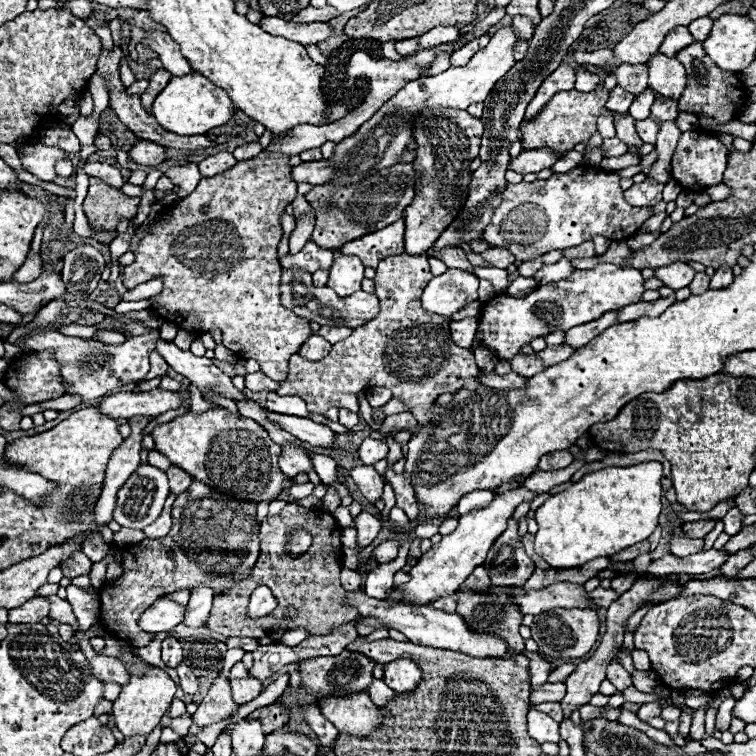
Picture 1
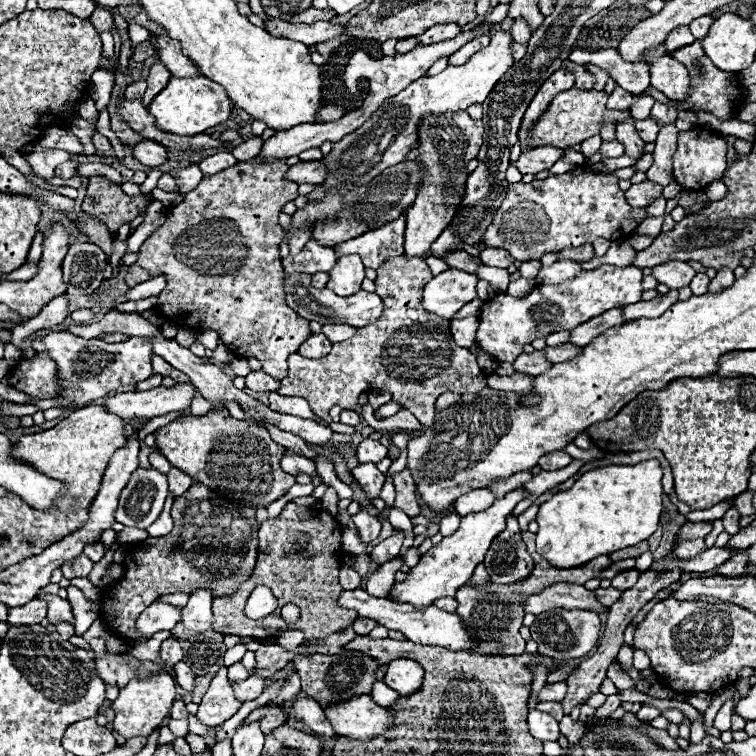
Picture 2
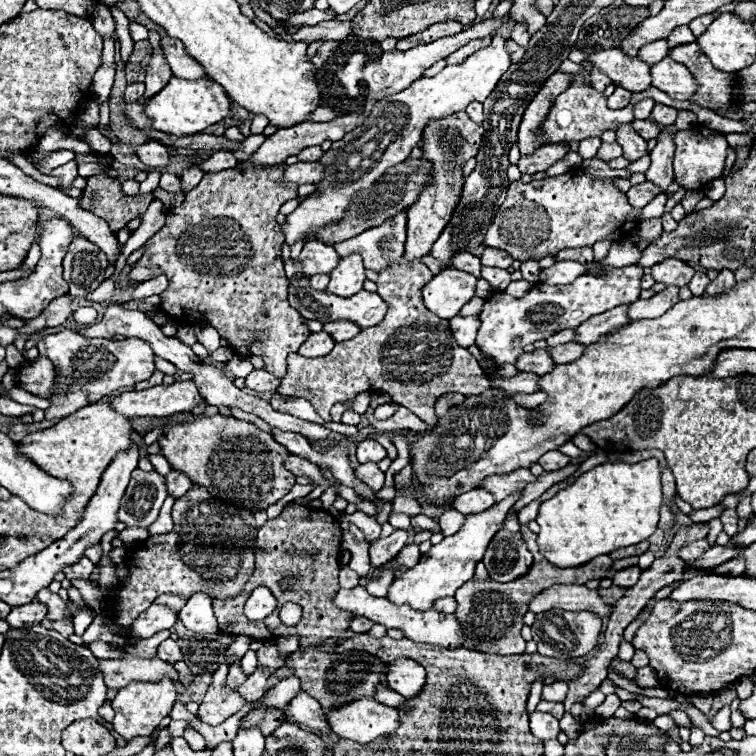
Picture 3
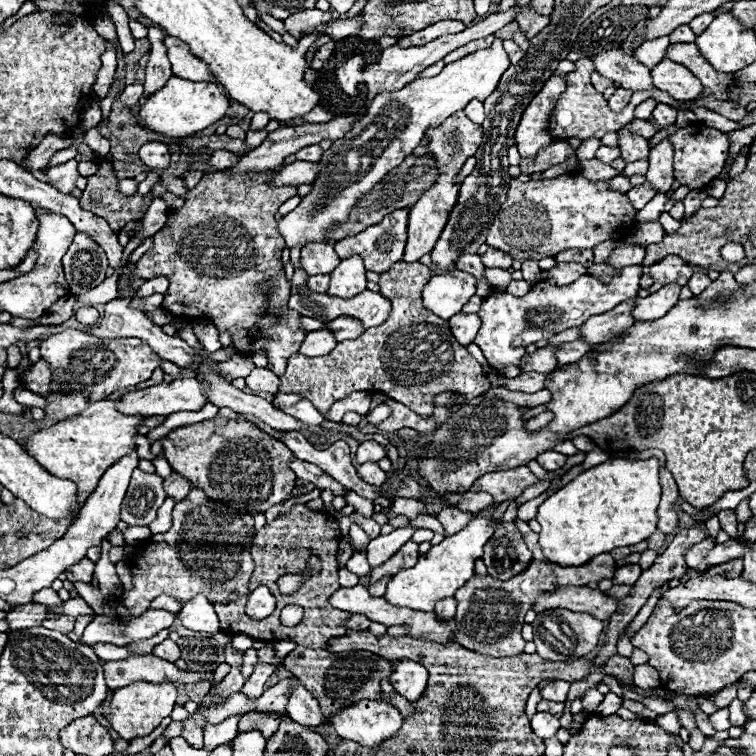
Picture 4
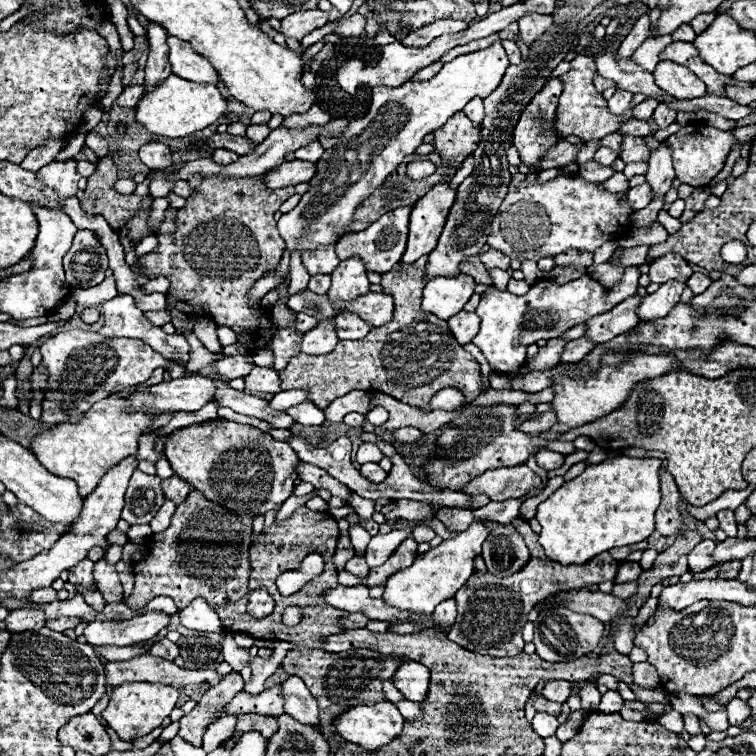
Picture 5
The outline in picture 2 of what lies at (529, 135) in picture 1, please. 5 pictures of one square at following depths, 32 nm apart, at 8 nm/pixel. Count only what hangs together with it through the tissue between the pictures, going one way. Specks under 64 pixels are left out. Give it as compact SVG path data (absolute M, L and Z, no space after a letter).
M570 88L566 92L556 94L556 98L550 102L548 110L538 118L536 126L532 126L532 130L528 130L530 146L532 148L536 148L536 146L556 146L560 150L568 150L574 144L580 144L586 138L598 134L602 120L620 122L620 120L626 120L630 116L628 110L626 112L608 110L606 100L608 100L608 94L598 92L598 90L584 92L584 90L578 90L578 88Z

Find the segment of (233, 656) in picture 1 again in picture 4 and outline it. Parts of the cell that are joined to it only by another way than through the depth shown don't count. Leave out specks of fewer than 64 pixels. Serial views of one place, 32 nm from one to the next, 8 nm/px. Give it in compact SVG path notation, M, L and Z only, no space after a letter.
M236 634L232 637L233 648L239 652L245 652L252 647L254 640L245 634Z

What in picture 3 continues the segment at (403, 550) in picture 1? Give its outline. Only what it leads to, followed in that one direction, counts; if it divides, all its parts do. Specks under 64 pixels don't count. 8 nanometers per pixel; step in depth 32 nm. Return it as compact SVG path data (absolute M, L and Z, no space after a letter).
M382 570L380 576L372 576L366 584L366 590L370 592L372 596L384 596L388 592L388 586L392 584L392 578L394 578L394 572L392 570Z

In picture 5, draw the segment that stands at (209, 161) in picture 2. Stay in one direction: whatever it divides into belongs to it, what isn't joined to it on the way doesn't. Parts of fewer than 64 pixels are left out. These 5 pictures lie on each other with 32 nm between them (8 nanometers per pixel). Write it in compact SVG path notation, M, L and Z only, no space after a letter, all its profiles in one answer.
M214 150L212 152L212 160L220 166L228 166L232 162L236 162L240 156L236 152L230 152L230 150Z

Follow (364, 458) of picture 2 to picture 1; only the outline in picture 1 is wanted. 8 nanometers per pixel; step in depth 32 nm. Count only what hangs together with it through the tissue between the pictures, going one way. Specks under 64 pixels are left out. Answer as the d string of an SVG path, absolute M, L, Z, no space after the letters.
M366 438L358 448L358 456L362 464L376 464L378 460L386 458L386 454L388 454L388 444L374 438Z

